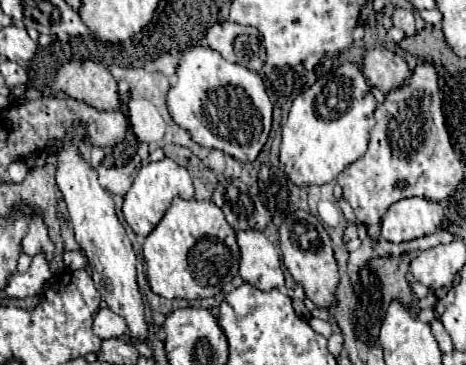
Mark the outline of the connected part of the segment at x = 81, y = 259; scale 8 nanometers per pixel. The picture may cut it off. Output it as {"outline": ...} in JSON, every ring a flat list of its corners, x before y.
{"outline":[[64,252,64,264,70,270,78,270,86,266,86,256,82,252]]}

